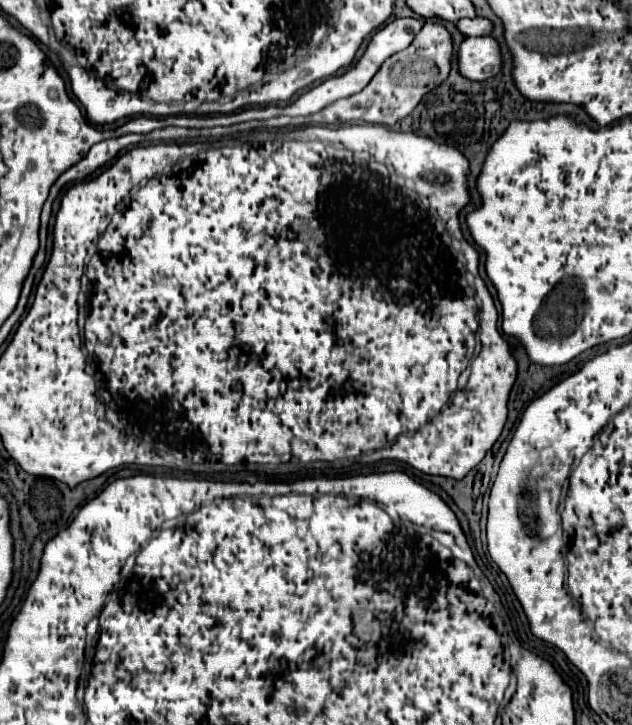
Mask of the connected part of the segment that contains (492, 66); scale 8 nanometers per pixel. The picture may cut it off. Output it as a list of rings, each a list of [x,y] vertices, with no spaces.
[[[466,37],[458,53],[460,73],[472,81],[486,81],[502,71],[502,49],[494,37]]]

